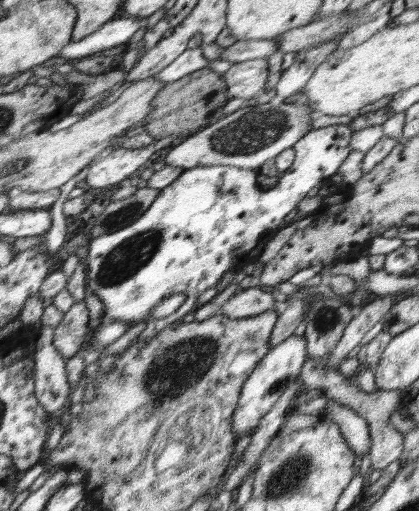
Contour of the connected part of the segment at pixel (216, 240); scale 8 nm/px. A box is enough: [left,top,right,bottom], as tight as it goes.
[86,125,354,341]

